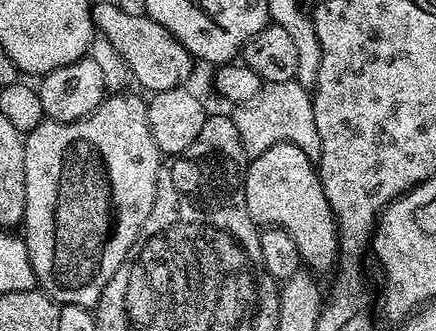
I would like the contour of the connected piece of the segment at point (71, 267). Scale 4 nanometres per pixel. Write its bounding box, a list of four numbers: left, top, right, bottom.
[23,95,163,309]

